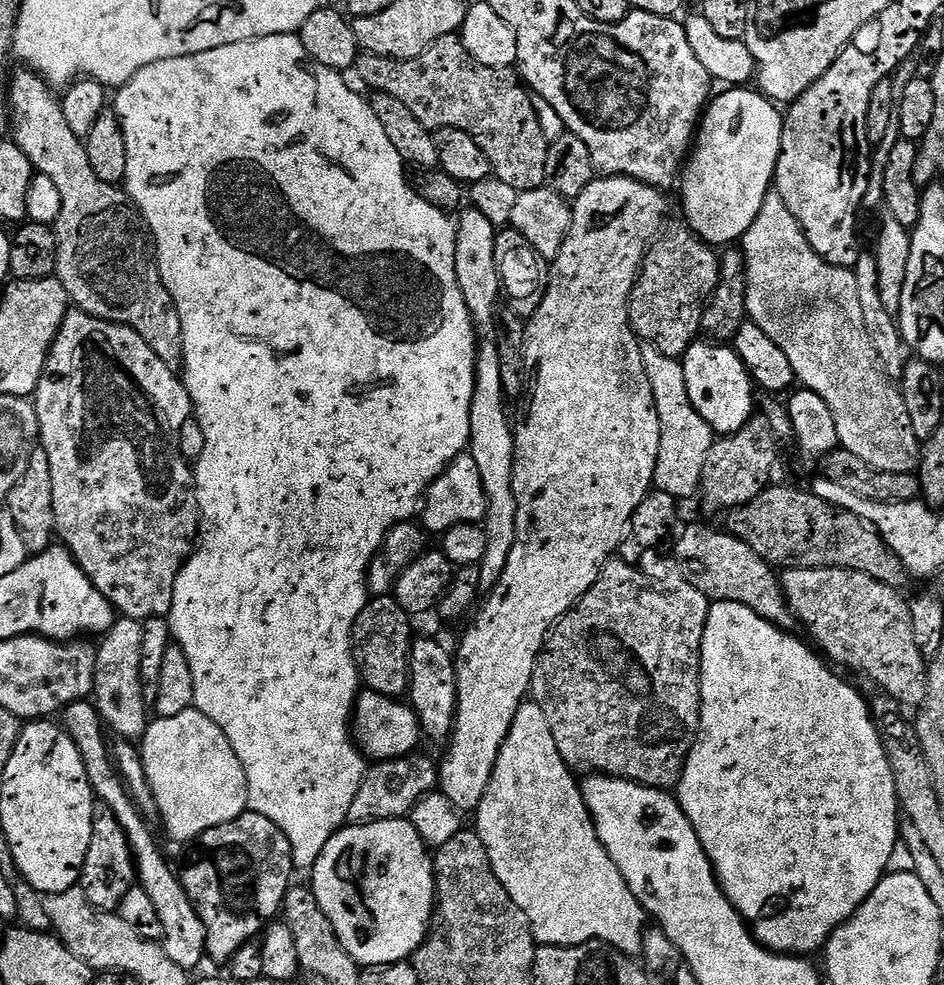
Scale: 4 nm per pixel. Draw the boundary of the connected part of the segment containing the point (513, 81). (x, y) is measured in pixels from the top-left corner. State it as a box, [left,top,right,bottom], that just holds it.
[354,34,549,193]

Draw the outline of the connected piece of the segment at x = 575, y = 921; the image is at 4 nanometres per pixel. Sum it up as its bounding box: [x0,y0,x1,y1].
[474,702,644,957]

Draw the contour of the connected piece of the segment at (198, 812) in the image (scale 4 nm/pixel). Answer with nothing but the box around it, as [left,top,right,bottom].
[139,707,248,842]

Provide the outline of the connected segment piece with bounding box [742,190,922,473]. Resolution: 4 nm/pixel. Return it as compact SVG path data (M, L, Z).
M774 190L769 191L767 198L762 202L762 210L758 210L758 218L754 218L754 226L750 226L750 230L746 230L742 241L742 251L744 253L744 277L746 278L747 319L751 323L757 324L765 332L766 338L770 338L770 342L774 342L774 346L778 346L778 350L782 350L782 354L786 354L786 358L790 358L790 366L794 366L797 381L807 391L818 394L818 398L822 398L822 402L826 402L826 406L830 408L830 414L834 416L839 447L850 451L855 457L862 458L863 462L866 462L875 471L915 473L920 463L922 441L917 438L910 426L910 414L906 414L906 406L899 387L888 377L884 365L878 358L878 350L874 350L874 346L870 342L870 334L866 334L866 322L862 322L862 306L858 299L858 282L855 271L851 268L835 268L833 264L826 262L818 254L814 254L810 242L806 242L806 234L802 230L802 226L798 226L798 218L794 218L794 214L790 214L790 206L786 206L786 202L782 202L782 198Z

